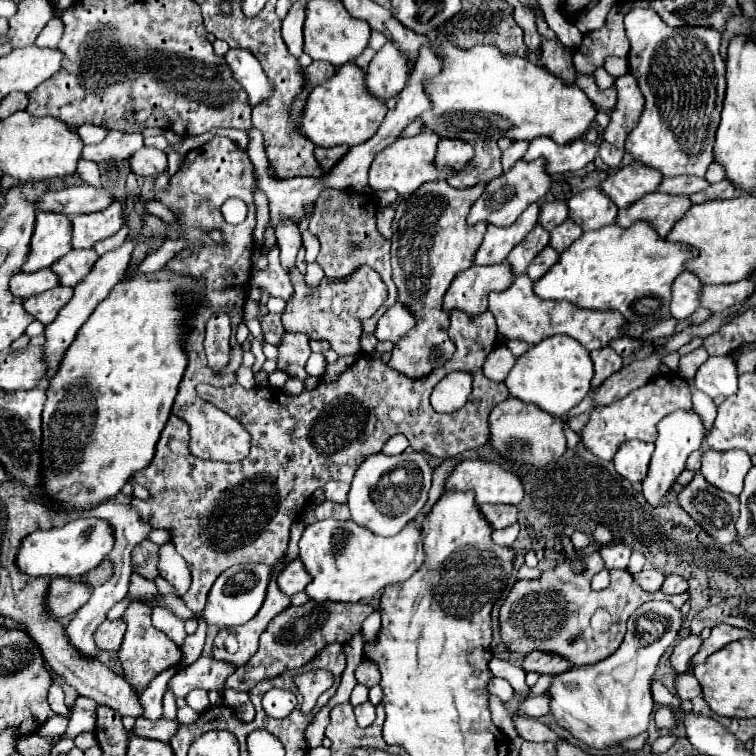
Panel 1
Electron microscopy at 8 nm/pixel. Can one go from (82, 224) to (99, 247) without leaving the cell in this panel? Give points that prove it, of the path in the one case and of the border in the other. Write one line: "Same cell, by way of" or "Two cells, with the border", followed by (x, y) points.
Two cells, with the border (92, 248), (96, 242), (116, 235), (126, 224)

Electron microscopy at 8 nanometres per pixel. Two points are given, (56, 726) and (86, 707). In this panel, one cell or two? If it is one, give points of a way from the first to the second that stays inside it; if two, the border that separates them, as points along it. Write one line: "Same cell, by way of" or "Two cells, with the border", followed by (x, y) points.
Two cells, with the border (61, 738), (61, 736), (65, 734), (65, 732), (67, 731), (69, 721), (71, 721), (72, 713), (74, 712), (73, 709)

